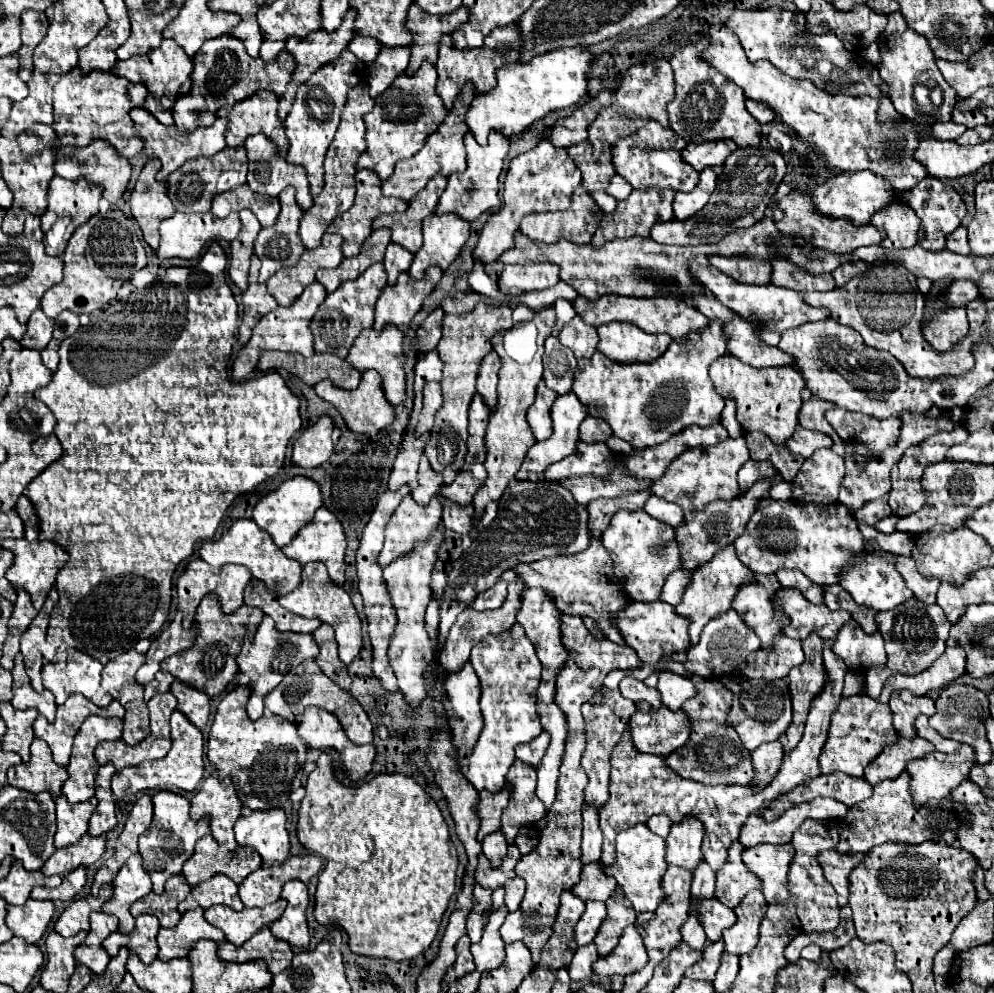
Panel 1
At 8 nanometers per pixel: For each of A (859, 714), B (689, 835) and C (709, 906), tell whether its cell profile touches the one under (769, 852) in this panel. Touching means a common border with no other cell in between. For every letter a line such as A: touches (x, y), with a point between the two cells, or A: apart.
A: apart
B: apart
C: apart

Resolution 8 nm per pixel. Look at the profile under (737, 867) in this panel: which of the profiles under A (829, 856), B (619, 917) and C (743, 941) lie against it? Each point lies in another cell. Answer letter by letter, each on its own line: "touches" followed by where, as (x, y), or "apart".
A: apart
B: apart
C: touches (746, 894)

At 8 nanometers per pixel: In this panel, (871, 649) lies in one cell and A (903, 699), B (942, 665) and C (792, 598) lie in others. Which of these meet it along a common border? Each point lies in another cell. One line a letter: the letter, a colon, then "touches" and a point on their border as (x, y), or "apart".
A: apart
B: apart
C: touches (839, 629)

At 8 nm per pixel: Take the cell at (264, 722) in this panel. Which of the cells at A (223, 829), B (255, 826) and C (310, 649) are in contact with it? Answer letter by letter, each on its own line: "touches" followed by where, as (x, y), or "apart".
A: touches (234, 787)
B: touches (263, 810)
C: touches (246, 706)

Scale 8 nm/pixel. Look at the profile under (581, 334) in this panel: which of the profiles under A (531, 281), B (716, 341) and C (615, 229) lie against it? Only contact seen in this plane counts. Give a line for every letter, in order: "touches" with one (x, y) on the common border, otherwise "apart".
A: apart
B: touches (587, 357)
C: apart

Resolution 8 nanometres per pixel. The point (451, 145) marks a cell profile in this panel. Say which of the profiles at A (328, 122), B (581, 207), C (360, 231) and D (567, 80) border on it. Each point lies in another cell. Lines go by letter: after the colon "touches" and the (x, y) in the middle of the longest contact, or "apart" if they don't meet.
A: apart
B: apart
C: touches (392, 196)
D: touches (465, 114)

